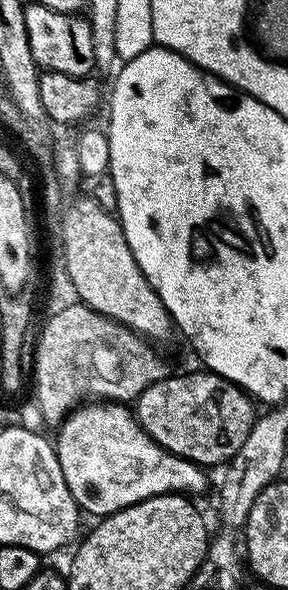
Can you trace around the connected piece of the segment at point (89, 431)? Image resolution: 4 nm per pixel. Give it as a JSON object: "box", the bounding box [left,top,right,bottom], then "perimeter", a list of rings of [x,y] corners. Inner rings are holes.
{"box":[54,402,208,518],"perimeter":[[[84,402],[79,406],[71,409],[68,415],[60,421],[58,427],[55,429],[56,436],[54,435],[54,447],[56,449],[56,457],[60,463],[60,472],[66,478],[66,486],[70,490],[70,494],[76,500],[76,505],[80,507],[85,513],[88,512],[92,518],[103,518],[114,514],[118,510],[122,510],[126,506],[134,506],[138,502],[142,502],[146,498],[154,495],[166,495],[168,493],[183,493],[189,498],[197,498],[208,488],[208,476],[203,467],[189,460],[183,460],[181,456],[175,456],[173,452],[167,452],[162,446],[158,446],[158,442],[154,442],[154,438],[150,438],[150,434],[146,434],[142,430],[142,426],[136,421],[133,409],[125,406],[120,402]]]}

